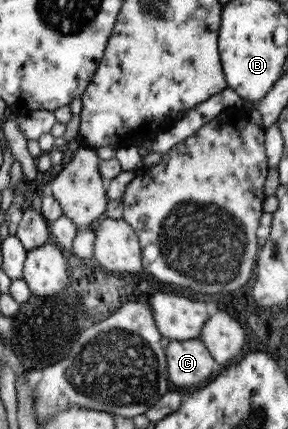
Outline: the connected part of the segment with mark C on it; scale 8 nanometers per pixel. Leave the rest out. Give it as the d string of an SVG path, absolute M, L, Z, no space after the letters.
M197 339L170 341L164 348L168 381L179 387L204 385L220 368Z

